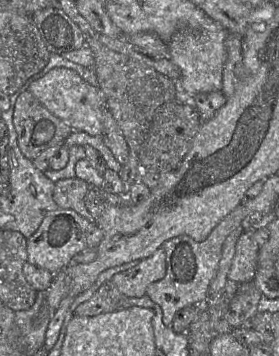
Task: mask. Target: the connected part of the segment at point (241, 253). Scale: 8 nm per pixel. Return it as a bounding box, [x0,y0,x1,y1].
[228,232,259,284]

